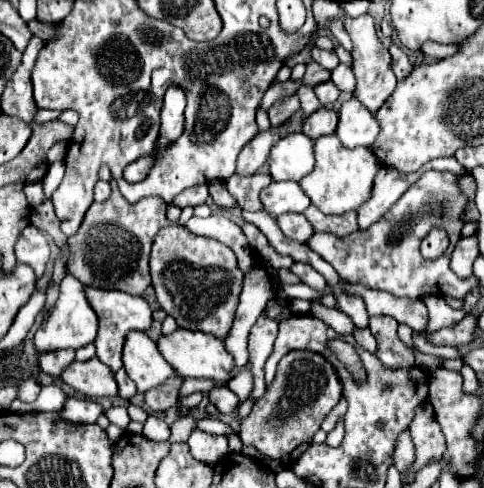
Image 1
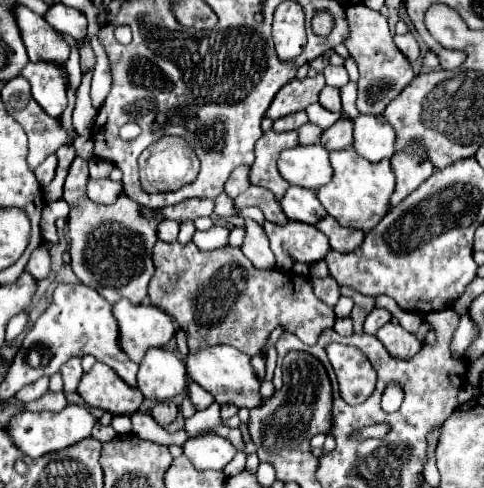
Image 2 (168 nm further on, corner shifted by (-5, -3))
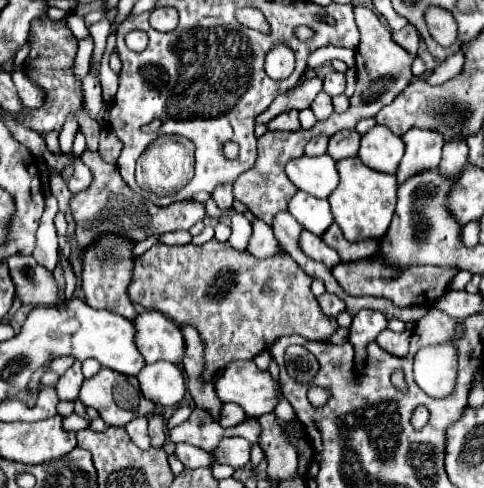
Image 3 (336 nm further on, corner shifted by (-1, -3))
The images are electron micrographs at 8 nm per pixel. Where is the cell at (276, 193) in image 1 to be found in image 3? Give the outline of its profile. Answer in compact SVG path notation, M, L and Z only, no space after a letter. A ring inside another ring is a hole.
M305 191L295 193L295 197L289 201L289 213L313 235L323 235L329 225L333 223L331 205L327 199L317 199L313 195L307 195Z

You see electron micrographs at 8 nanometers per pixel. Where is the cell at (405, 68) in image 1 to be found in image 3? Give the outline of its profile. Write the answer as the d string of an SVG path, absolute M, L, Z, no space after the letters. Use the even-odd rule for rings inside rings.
M405 25L401 31L393 33L393 41L399 43L403 49L407 49L409 53L417 53L417 45L419 45L419 33L415 29L415 25Z

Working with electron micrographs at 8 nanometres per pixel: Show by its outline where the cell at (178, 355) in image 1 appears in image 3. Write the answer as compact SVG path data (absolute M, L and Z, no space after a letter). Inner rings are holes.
M231 361L217 377L215 387L221 401L241 405L251 417L273 413L281 393L281 381L269 371L259 371L253 361Z

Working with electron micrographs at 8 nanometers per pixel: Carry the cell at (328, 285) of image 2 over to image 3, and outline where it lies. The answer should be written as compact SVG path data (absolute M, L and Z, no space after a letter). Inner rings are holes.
M331 293L321 295L321 297L319 297L319 305L321 305L323 313L325 313L327 317L333 317L333 319L335 319L341 311L345 311L345 303L343 303L339 297L331 295Z

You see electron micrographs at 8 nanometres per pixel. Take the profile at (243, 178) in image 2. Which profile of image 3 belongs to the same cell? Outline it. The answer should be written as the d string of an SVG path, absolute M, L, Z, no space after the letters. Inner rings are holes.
M223 185L219 189L215 189L215 193L211 195L217 203L219 209L231 209L231 203L233 203L233 187L231 185Z

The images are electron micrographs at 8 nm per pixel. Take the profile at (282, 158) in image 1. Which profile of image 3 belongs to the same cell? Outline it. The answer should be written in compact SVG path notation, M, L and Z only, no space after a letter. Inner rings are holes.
M331 155L323 157L299 157L287 163L287 175L291 181L305 193L315 195L319 199L327 199L333 189L339 185L337 181L337 163L331 161Z

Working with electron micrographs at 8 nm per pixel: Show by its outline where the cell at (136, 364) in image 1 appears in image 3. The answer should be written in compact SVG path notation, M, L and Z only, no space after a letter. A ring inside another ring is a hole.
M167 361L145 365L139 371L137 379L141 383L143 397L159 407L175 407L185 395L183 371Z

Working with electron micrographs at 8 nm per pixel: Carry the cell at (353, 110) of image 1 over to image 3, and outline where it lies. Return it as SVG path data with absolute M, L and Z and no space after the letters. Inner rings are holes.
M375 125L369 133L361 137L359 159L375 171L395 175L403 153L405 153L403 139L393 135L383 125Z

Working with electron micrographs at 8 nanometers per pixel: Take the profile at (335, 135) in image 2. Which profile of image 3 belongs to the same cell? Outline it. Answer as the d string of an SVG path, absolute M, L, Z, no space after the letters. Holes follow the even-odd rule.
M357 131L335 133L335 137L329 139L329 155L335 161L347 159L347 157L357 157L357 153L359 153L359 141L361 141L361 135Z

